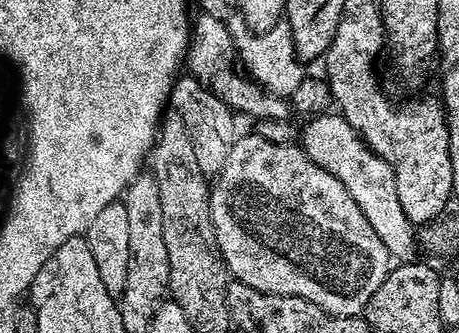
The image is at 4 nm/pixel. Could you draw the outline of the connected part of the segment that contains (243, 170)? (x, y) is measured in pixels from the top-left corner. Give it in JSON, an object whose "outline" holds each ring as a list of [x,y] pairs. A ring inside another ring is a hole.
{"outline":[[[255,134],[243,136],[233,140],[230,154],[226,154],[226,162],[222,166],[222,170],[216,173],[214,183],[208,193],[210,218],[214,222],[214,234],[220,247],[220,257],[224,259],[231,279],[250,286],[254,290],[262,290],[266,294],[306,298],[335,316],[361,315],[366,302],[370,302],[370,294],[374,294],[374,290],[378,290],[378,286],[382,286],[382,282],[388,277],[390,271],[390,257],[386,246],[382,246],[382,238],[378,238],[378,234],[374,234],[374,226],[370,226],[370,222],[366,222],[366,214],[362,214],[362,210],[358,210],[358,202],[354,202],[354,198],[350,198],[350,190],[346,190],[346,186],[342,186],[342,182],[338,182],[338,178],[334,178],[334,174],[327,172],[321,164],[315,164],[305,154],[299,143],[279,144],[267,141],[266,138]]]}

